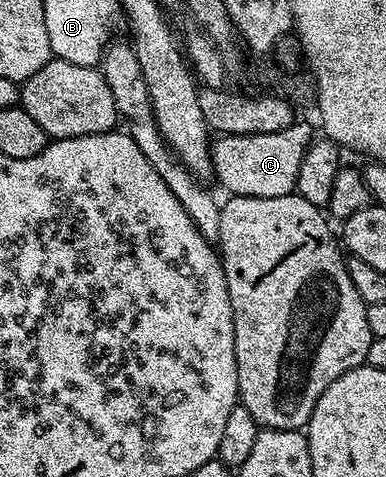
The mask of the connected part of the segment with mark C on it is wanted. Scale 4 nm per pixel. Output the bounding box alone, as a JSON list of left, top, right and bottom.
[211,124,313,199]

